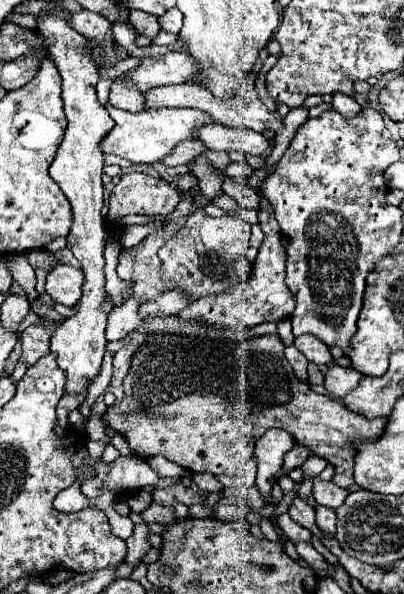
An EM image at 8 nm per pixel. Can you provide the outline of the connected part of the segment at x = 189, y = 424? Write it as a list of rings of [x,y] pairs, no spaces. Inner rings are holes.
[[[147,334],[147,342],[139,346],[139,350],[133,354],[129,374],[123,380],[125,398],[117,406],[111,406],[107,410],[105,420],[113,430],[125,436],[137,456],[151,458],[161,454],[191,472],[211,472],[215,476],[235,476],[237,468],[253,456],[255,442],[269,428],[283,428],[293,434],[297,444],[309,444],[309,448],[313,448],[313,454],[333,464],[333,482],[341,488],[349,488],[353,484],[351,444],[357,440],[375,440],[383,432],[387,418],[367,420],[361,414],[349,412],[337,398],[315,394],[307,382],[301,382],[295,376],[291,364],[283,356],[283,350],[285,346],[277,334],[245,340],[245,356],[243,344],[235,340],[203,340],[177,334]]]

